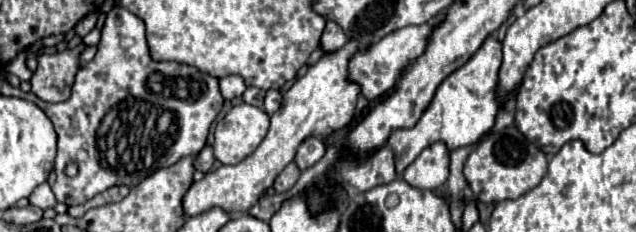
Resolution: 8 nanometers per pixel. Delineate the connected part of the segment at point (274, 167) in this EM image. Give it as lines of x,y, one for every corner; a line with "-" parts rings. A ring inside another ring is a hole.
349,40
341,50
323,54
317,64
313,64
303,78
299,78
285,94
281,108
271,116
271,126
259,148
241,160
239,164
219,166
207,172
199,182
193,182
183,196
183,214
197,216
211,208
221,208
227,214
247,212
257,204
259,196
273,186
277,174
295,158
297,146
309,136
329,136
335,130
347,126
353,118
355,102
359,98
359,86
347,80
349,58
359,50
355,40

